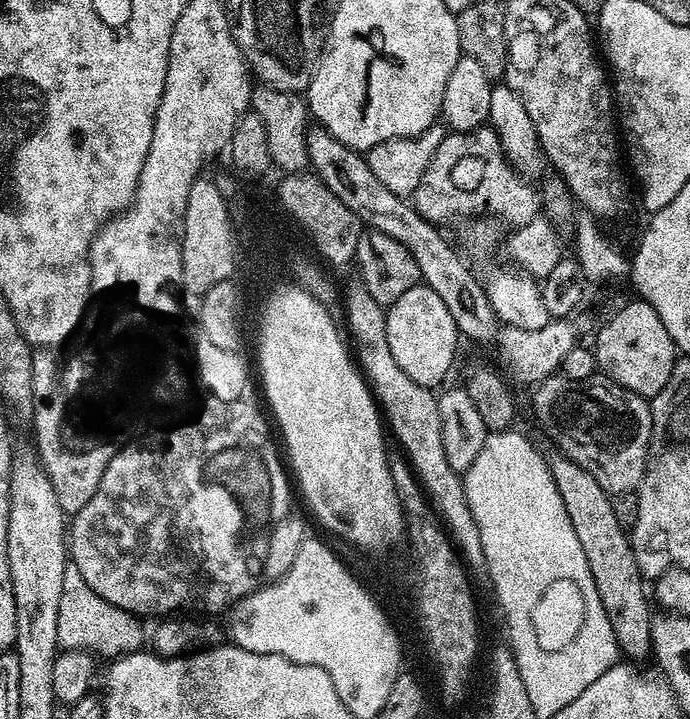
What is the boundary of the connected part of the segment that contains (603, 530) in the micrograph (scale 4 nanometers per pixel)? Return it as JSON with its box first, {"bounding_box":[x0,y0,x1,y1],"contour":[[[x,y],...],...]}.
{"bounding_box":[546,450,654,662],"contour":[[[552,450],[552,453],[547,453],[546,459],[554,486],[558,486],[558,494],[562,494],[562,506],[566,506],[566,514],[570,514],[570,526],[574,526],[574,534],[578,534],[578,542],[582,542],[586,562],[590,562],[590,574],[594,574],[594,586],[598,586],[598,598],[602,598],[602,610],[606,610],[606,618],[610,618],[610,630],[614,630],[621,653],[629,661],[644,662],[652,656],[650,626],[654,608],[649,593],[648,596],[644,593],[646,580],[641,576],[634,558],[629,533],[618,526],[612,496],[598,486],[594,474],[582,470],[578,462],[563,452]]]}

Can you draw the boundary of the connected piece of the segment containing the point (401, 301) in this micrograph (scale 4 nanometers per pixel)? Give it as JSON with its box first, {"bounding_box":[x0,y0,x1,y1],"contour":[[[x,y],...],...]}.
{"bounding_box":[386,284,461,389],"contour":[[[415,284],[402,298],[398,298],[386,308],[386,342],[390,342],[390,354],[394,354],[394,362],[402,366],[418,386],[439,389],[452,363],[456,360],[456,340],[461,339],[450,310],[446,310],[446,302],[434,294],[427,284]]]}

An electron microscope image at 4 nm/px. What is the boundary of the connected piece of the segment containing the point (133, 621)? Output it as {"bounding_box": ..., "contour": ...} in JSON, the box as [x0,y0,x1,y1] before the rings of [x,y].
{"bounding_box":[58,562,146,660],"contour":[[[71,562],[68,564],[58,606],[58,640],[61,649],[90,651],[97,657],[106,657],[106,660],[119,659],[145,647],[146,632],[144,636],[141,624],[135,613],[124,611],[95,594],[86,585],[86,578],[79,573],[78,566]]]}

